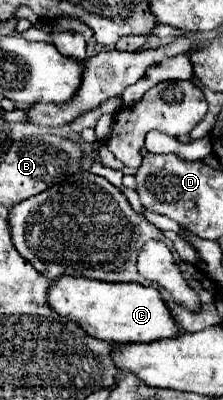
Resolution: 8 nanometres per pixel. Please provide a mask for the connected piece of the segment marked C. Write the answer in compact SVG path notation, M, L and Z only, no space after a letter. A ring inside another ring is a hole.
M61 276L55 284L49 286L49 290L47 290L47 304L49 304L49 306L53 308L53 312L57 312L59 316L71 318L73 322L77 322L89 336L99 338L99 340L105 340L105 342L149 342L149 340L163 340L163 338L175 336L175 334L179 332L179 326L177 326L177 322L169 316L169 310L167 310L165 302L161 300L159 292L157 292L155 288L151 288L151 286L141 286L141 284L133 284L133 282L117 282L117 284L113 284L113 282L99 282L99 280L89 280L89 278L77 278L77 280L73 280L73 276Z

